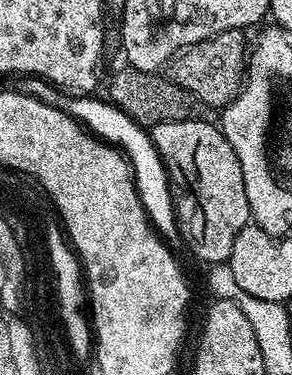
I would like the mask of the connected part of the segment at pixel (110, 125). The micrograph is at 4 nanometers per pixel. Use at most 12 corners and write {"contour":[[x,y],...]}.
{"contour":[[33,76],[23,94],[89,124],[120,147],[150,225],[172,236],[166,165],[149,133],[98,96]]}

